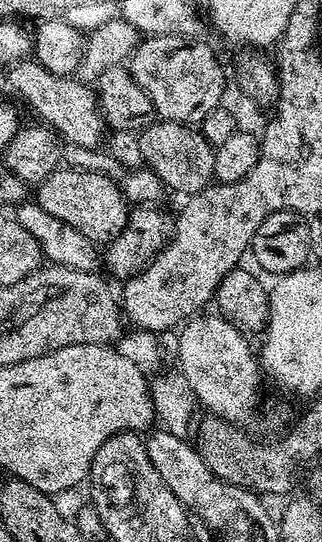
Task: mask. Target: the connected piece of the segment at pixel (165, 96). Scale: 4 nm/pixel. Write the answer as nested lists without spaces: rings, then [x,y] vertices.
[[[173,34],[143,37],[130,57],[128,69],[148,92],[155,115],[163,122],[179,122],[185,126],[201,124],[204,116],[223,105],[222,93],[226,90],[226,74],[214,50],[203,40],[187,40]]]

